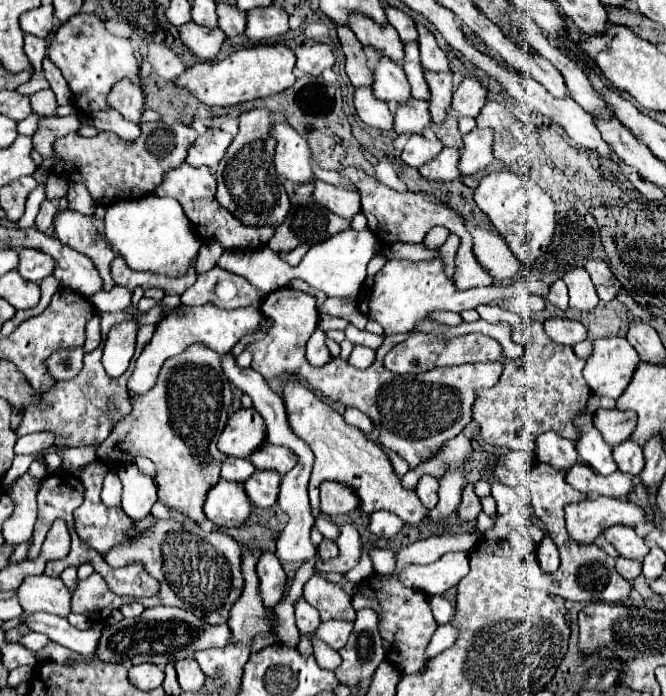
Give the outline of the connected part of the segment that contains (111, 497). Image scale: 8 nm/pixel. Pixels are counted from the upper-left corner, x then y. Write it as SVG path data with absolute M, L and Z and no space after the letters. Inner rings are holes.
M105 476L105 482L103 482L103 492L101 492L101 498L103 498L103 504L109 506L109 508L117 508L121 506L121 480L115 478L115 476Z

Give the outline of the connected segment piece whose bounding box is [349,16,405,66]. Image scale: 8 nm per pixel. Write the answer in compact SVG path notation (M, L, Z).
M353 16L349 22L349 28L357 36L357 40L365 46L375 50L379 58L389 58L395 64L403 66L405 50L399 40L399 34L393 30L393 26L377 26L371 18L365 16Z

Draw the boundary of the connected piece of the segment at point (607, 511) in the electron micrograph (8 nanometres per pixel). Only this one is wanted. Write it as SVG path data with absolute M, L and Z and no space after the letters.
M597 496L565 506L567 532L575 542L591 544L605 528L623 524L633 526L645 520L645 512L629 500Z

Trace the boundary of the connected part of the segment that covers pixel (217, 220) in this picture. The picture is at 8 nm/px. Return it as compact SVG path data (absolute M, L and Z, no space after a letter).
M183 162L181 166L165 172L165 178L161 186L155 190L155 194L175 198L183 206L185 216L193 222L193 226L197 226L197 234L205 242L219 242L225 250L231 250L231 252L233 250L253 252L253 250L259 250L261 246L267 246L269 238L273 236L273 228L271 226L243 226L239 219L217 202L215 188L217 188L217 182L209 168L205 166L193 168L191 164Z

